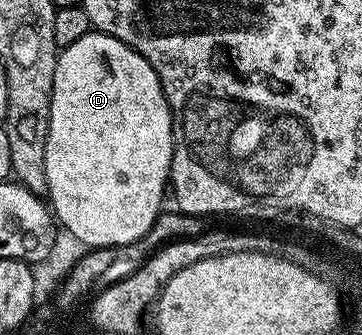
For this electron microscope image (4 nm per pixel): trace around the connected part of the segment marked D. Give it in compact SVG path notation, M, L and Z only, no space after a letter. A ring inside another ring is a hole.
M91 30L79 42L60 49L55 66L55 82L51 94L51 118L45 143L45 161L47 162L48 203L56 223L62 229L72 232L85 242L89 248L113 248L117 244L132 246L147 234L150 226L157 221L162 211L161 199L167 196L167 185L170 183L169 167L173 161L173 116L169 112L169 103L161 89L157 71L145 61L134 48L129 48L119 38L108 36L106 32Z

